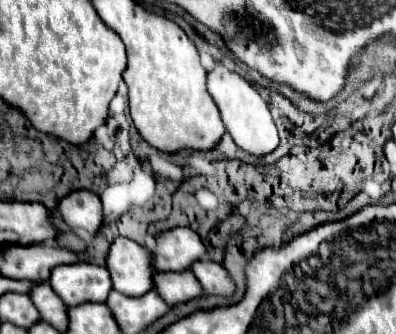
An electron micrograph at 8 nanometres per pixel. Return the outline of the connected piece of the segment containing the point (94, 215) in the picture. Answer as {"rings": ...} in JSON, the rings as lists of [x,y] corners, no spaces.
{"rings":[[[78,190],[66,196],[58,206],[64,222],[74,228],[84,228],[96,234],[102,224],[102,202],[94,192]]]}

